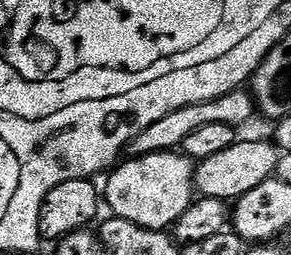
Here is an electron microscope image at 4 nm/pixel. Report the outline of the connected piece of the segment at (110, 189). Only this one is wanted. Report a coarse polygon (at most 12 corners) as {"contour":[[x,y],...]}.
{"contour":[[180,152],[121,161],[102,190],[115,217],[175,227],[194,201]]}

